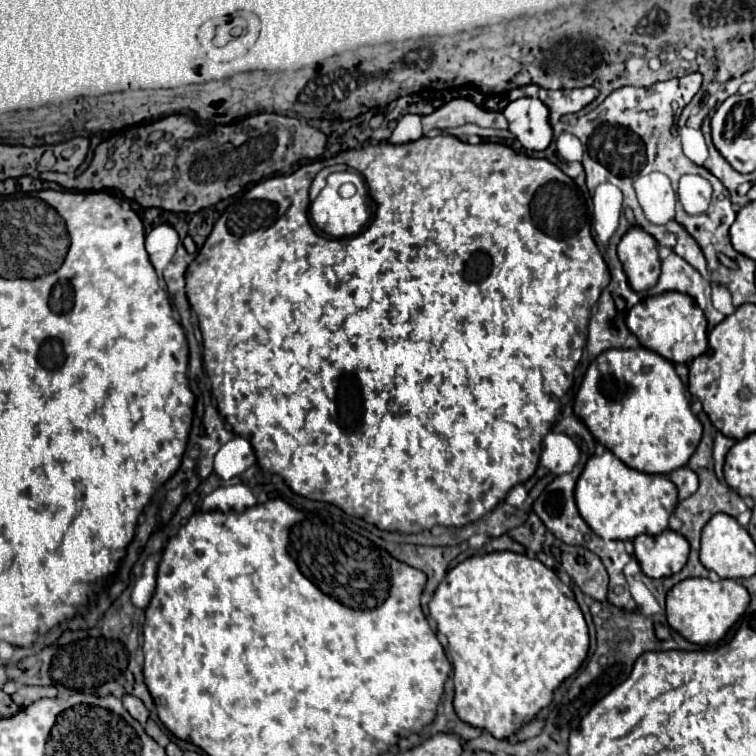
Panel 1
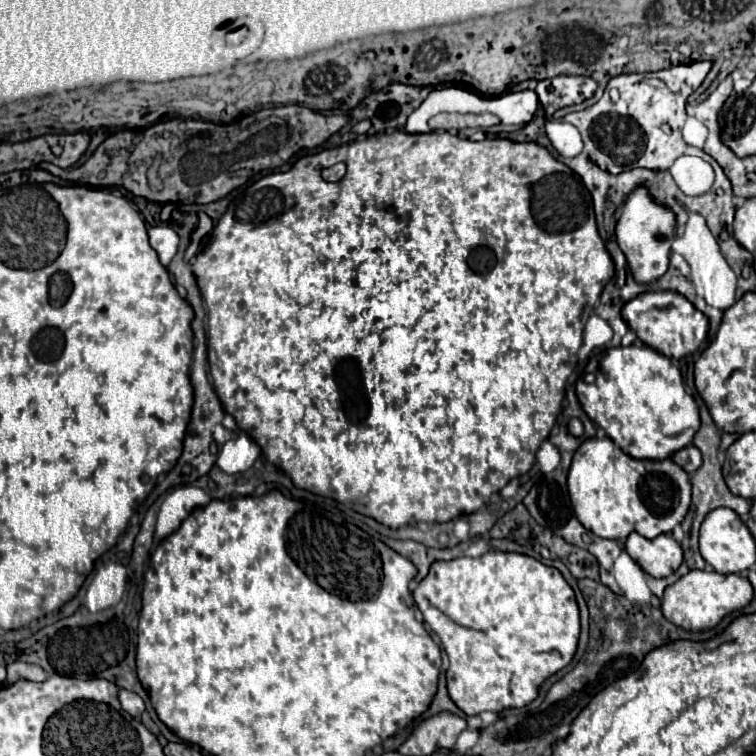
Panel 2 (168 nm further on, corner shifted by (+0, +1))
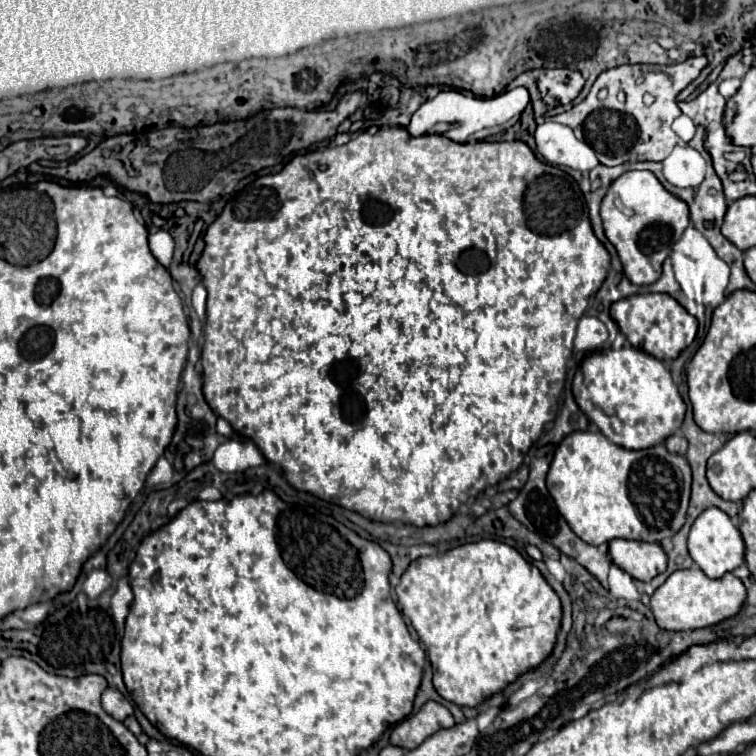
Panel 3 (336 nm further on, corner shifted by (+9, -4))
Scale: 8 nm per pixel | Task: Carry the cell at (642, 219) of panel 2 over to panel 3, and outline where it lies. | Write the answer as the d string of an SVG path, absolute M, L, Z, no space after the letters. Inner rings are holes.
M630 170L618 176L602 198L600 216L606 238L614 244L622 260L624 274L638 286L652 284L660 278L662 264L670 254L672 244L680 240L680 234L690 224L688 204L668 192L648 170Z

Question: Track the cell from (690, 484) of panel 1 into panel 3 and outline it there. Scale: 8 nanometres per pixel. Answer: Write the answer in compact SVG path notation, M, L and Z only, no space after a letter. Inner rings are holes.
M676 432L676 434L672 434L672 436L668 436L668 438L666 438L666 446L668 446L668 450L670 450L670 452L686 454L688 442L686 442L686 438L684 438L680 432Z

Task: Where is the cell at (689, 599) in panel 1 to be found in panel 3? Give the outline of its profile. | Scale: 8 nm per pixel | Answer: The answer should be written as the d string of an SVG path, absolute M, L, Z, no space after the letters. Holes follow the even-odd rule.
M686 568L676 570L668 576L668 580L652 594L650 608L656 616L658 626L664 630L696 630L736 616L744 600L746 588L732 572L712 580L700 568Z

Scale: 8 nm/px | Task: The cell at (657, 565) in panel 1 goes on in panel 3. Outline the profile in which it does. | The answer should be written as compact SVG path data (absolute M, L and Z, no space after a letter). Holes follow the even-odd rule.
M612 540L608 544L612 562L628 572L634 580L650 582L656 574L666 570L666 554L660 544L634 542L634 540Z

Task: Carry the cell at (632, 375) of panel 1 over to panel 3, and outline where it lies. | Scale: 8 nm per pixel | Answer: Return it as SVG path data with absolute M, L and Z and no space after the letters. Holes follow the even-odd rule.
M632 346L592 352L574 378L572 392L584 414L618 446L642 450L664 442L682 426L686 404L662 360Z

